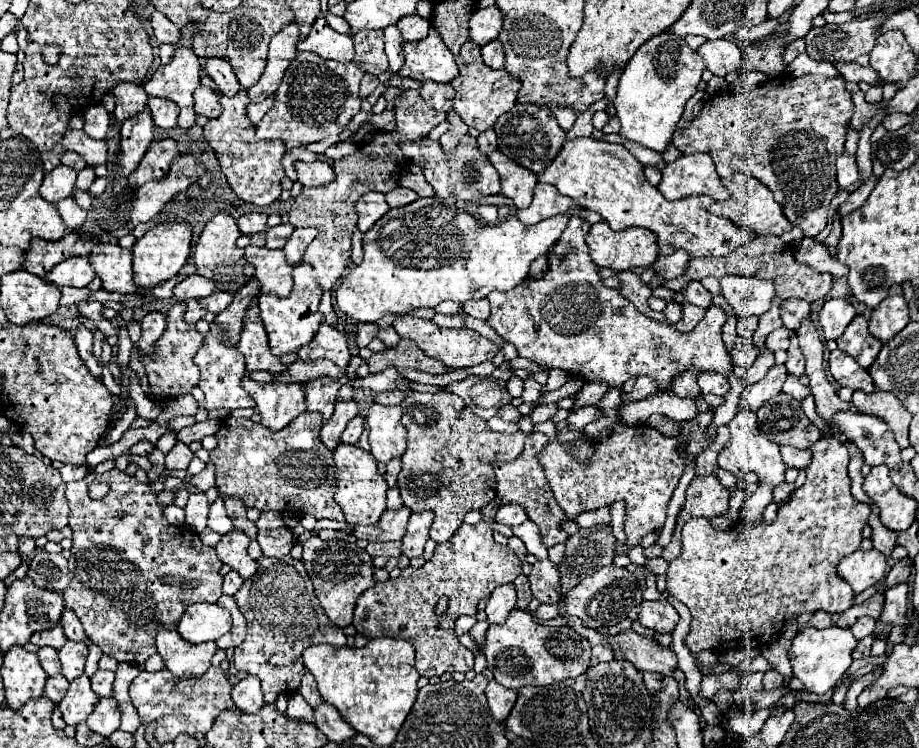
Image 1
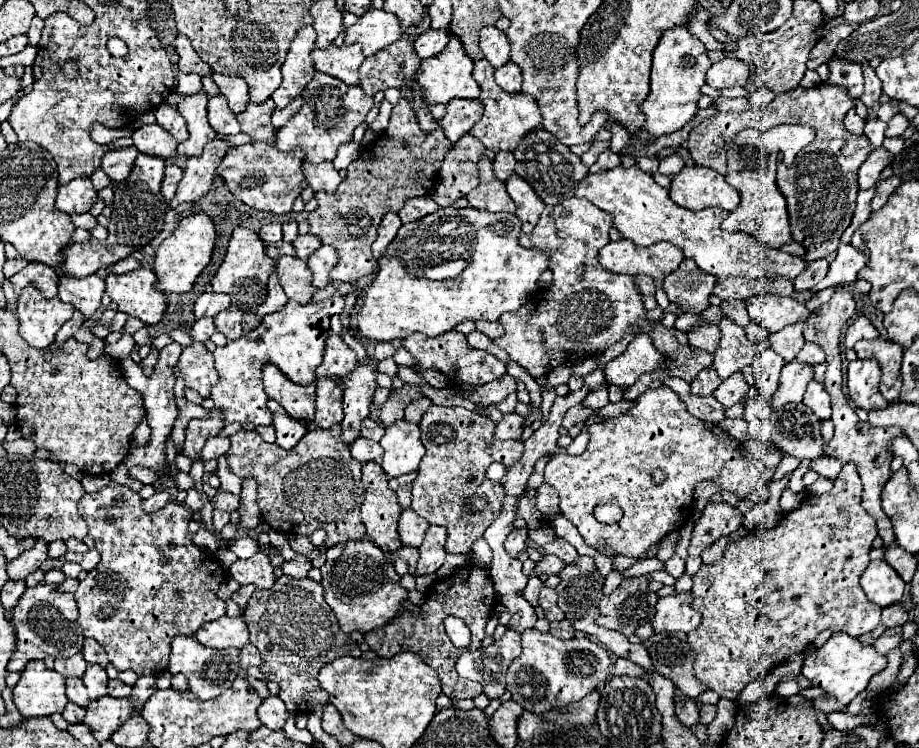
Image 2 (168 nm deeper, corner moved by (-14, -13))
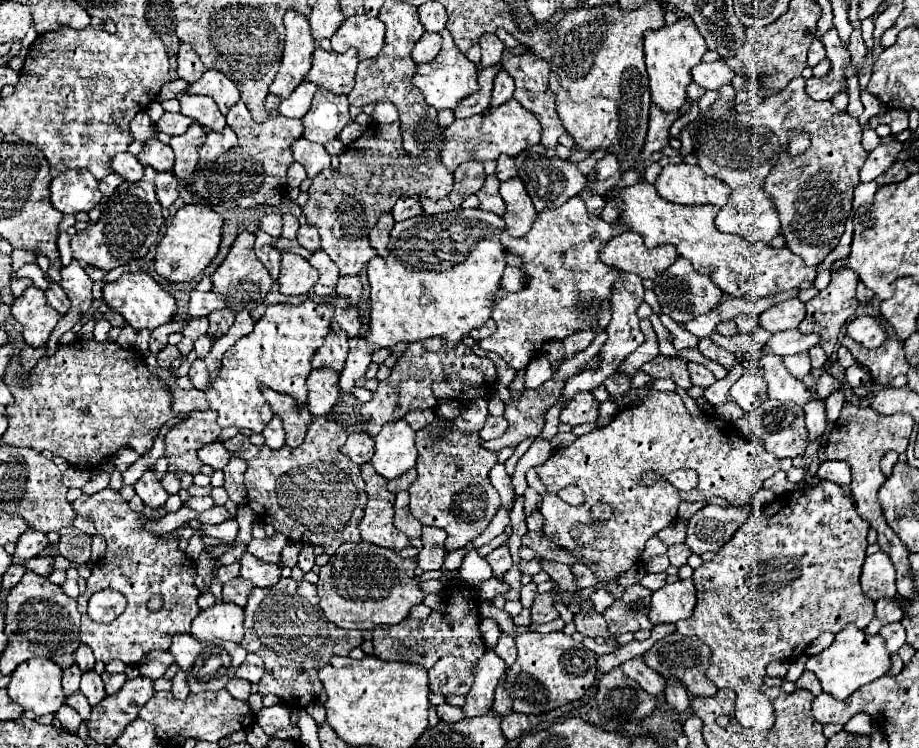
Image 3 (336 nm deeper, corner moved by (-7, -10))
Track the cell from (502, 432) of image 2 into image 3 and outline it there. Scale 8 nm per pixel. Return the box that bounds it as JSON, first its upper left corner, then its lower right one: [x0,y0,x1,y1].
[480,415,508,441]

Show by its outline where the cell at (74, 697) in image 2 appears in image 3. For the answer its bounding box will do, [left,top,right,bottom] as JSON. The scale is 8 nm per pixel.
[66,691,92,723]

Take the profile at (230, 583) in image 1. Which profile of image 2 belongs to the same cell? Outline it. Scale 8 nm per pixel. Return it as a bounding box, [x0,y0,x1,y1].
[231,584,255,608]

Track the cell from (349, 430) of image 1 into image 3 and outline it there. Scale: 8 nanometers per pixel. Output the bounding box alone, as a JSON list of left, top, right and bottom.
[340,433,374,465]

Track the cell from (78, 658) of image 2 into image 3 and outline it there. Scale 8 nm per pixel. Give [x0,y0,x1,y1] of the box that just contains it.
[62,665,82,697]

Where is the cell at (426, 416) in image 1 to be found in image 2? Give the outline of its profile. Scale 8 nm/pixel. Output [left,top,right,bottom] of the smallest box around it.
[411,404,523,554]

